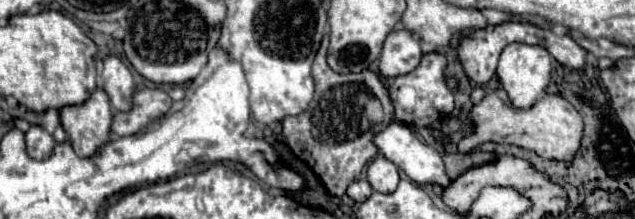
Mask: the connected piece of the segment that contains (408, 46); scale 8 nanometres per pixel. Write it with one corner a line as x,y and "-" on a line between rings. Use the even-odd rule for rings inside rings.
409,30
391,32
383,44
383,52
379,58
379,72
385,78
395,78
401,74
409,74
417,68
421,60
421,42

